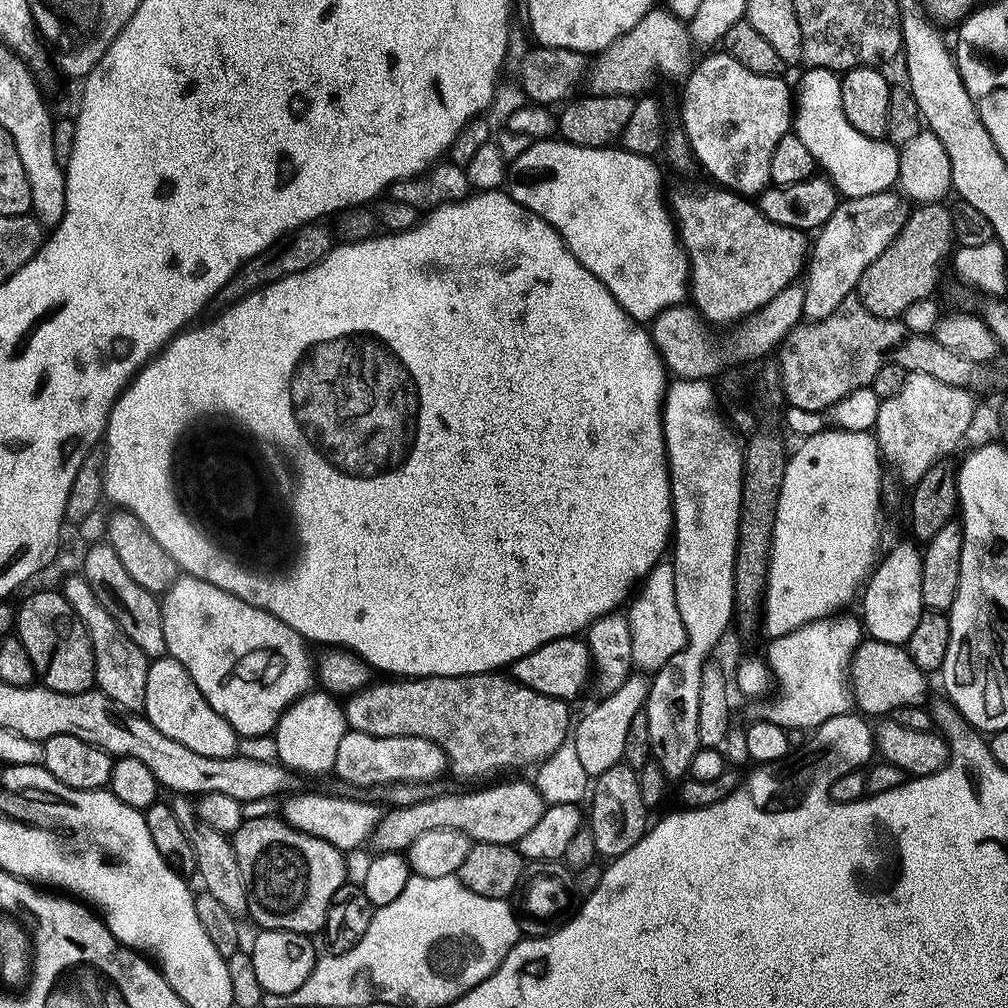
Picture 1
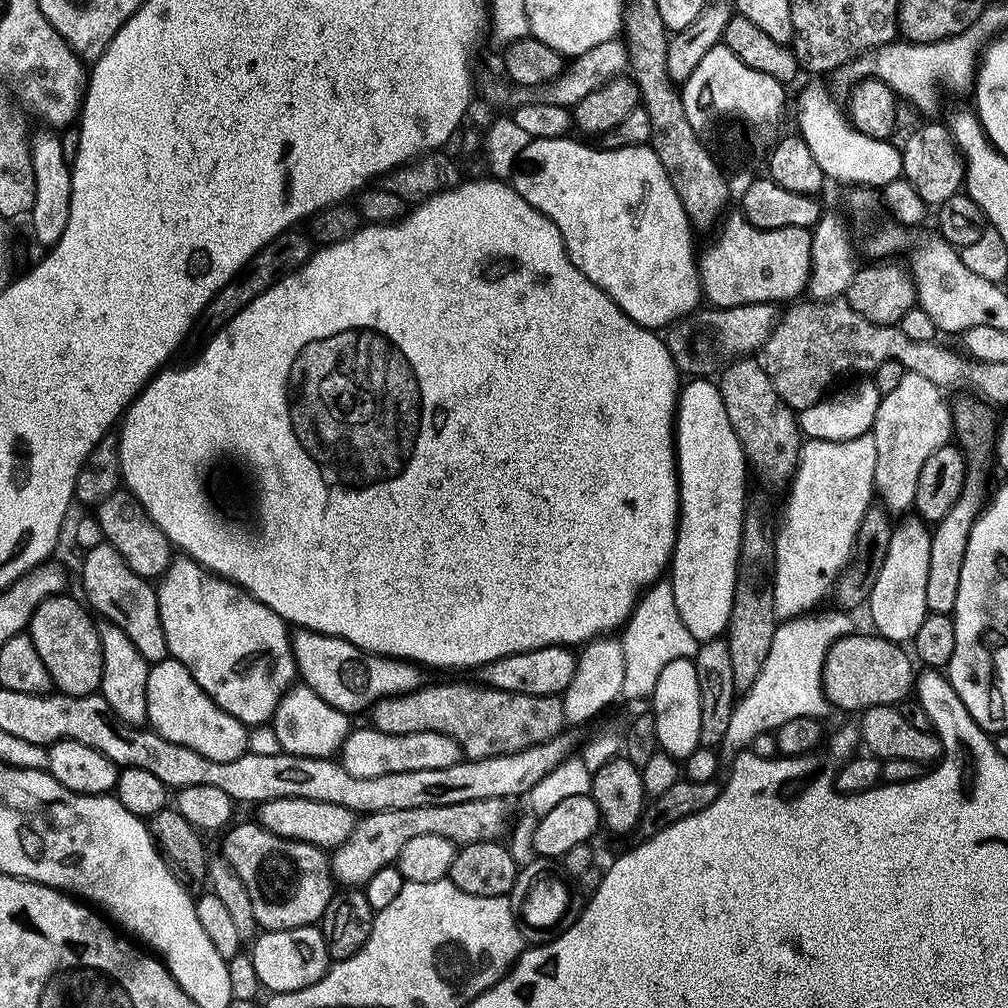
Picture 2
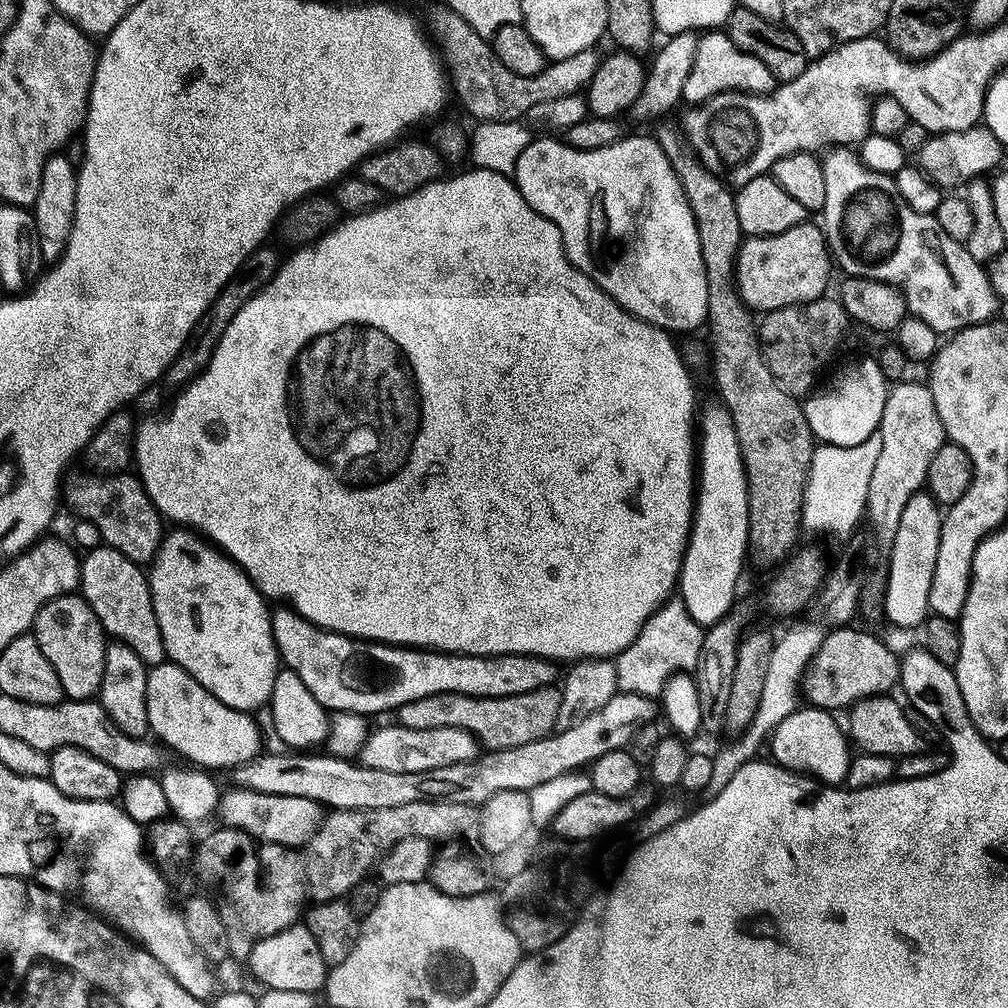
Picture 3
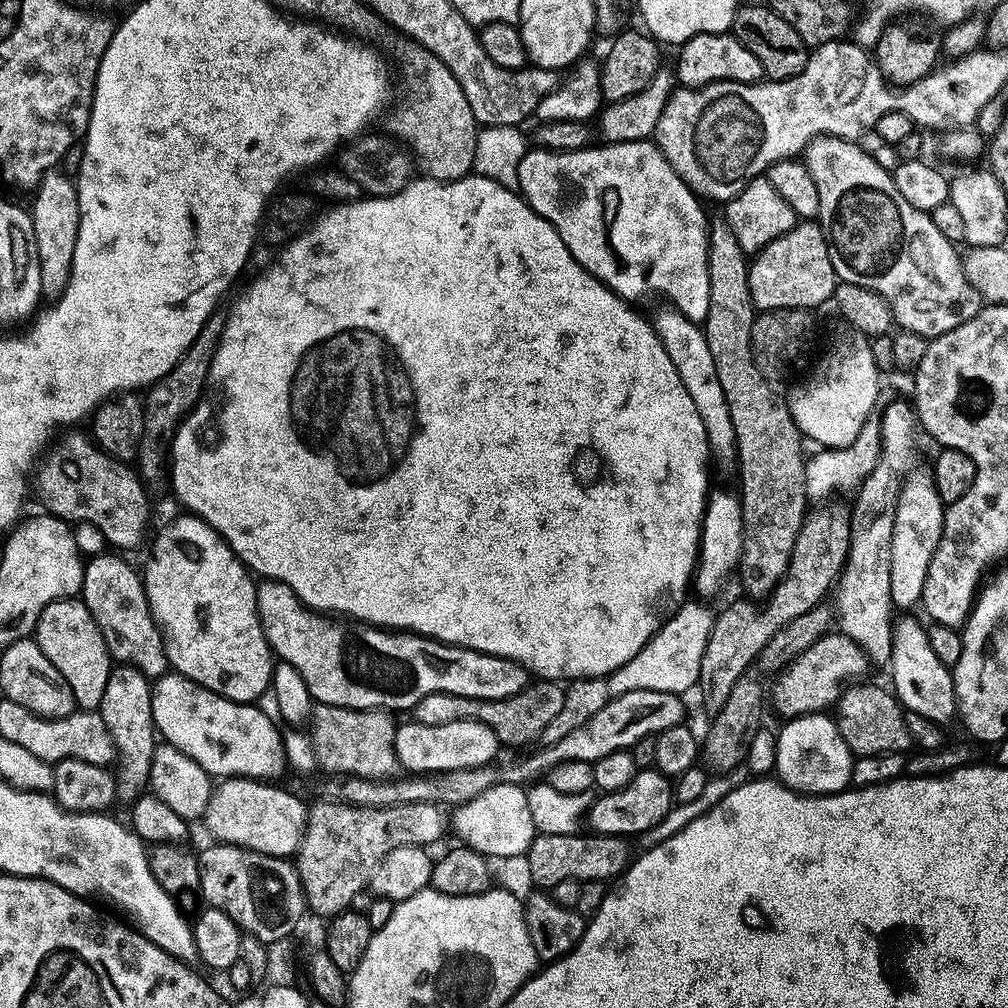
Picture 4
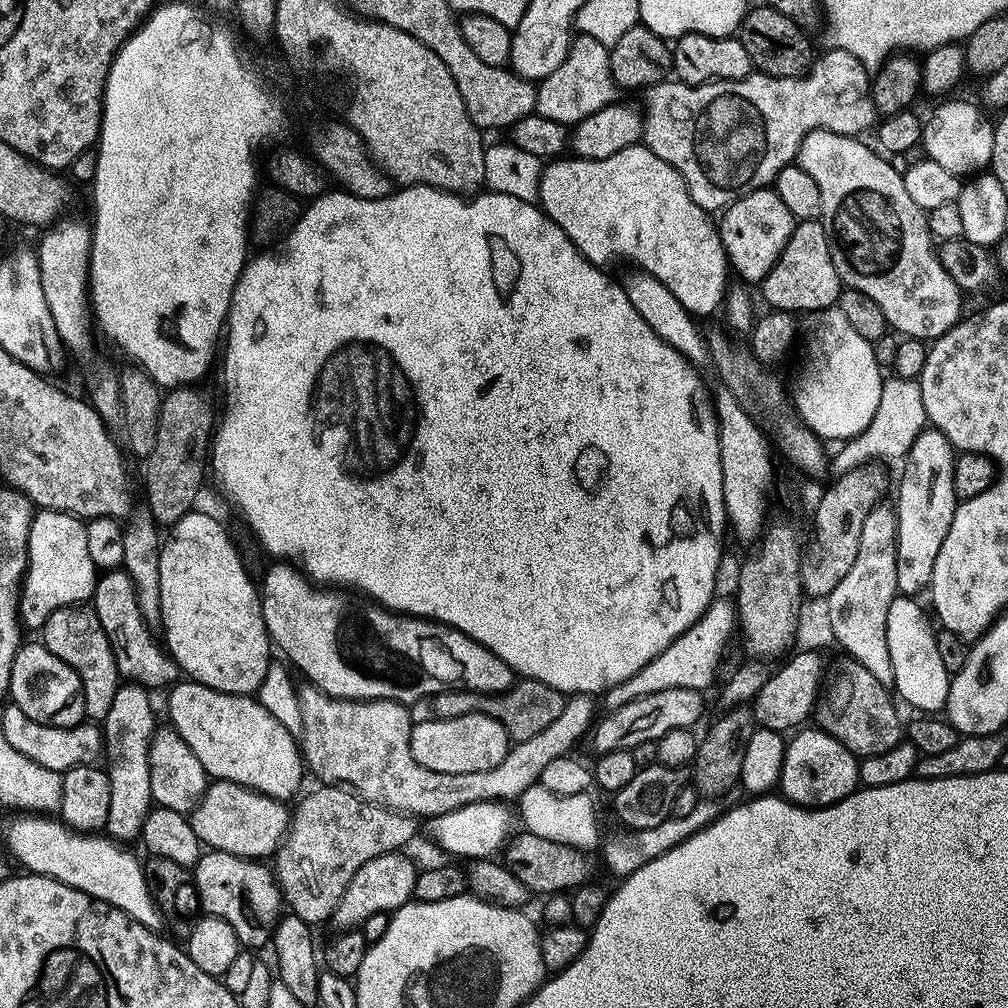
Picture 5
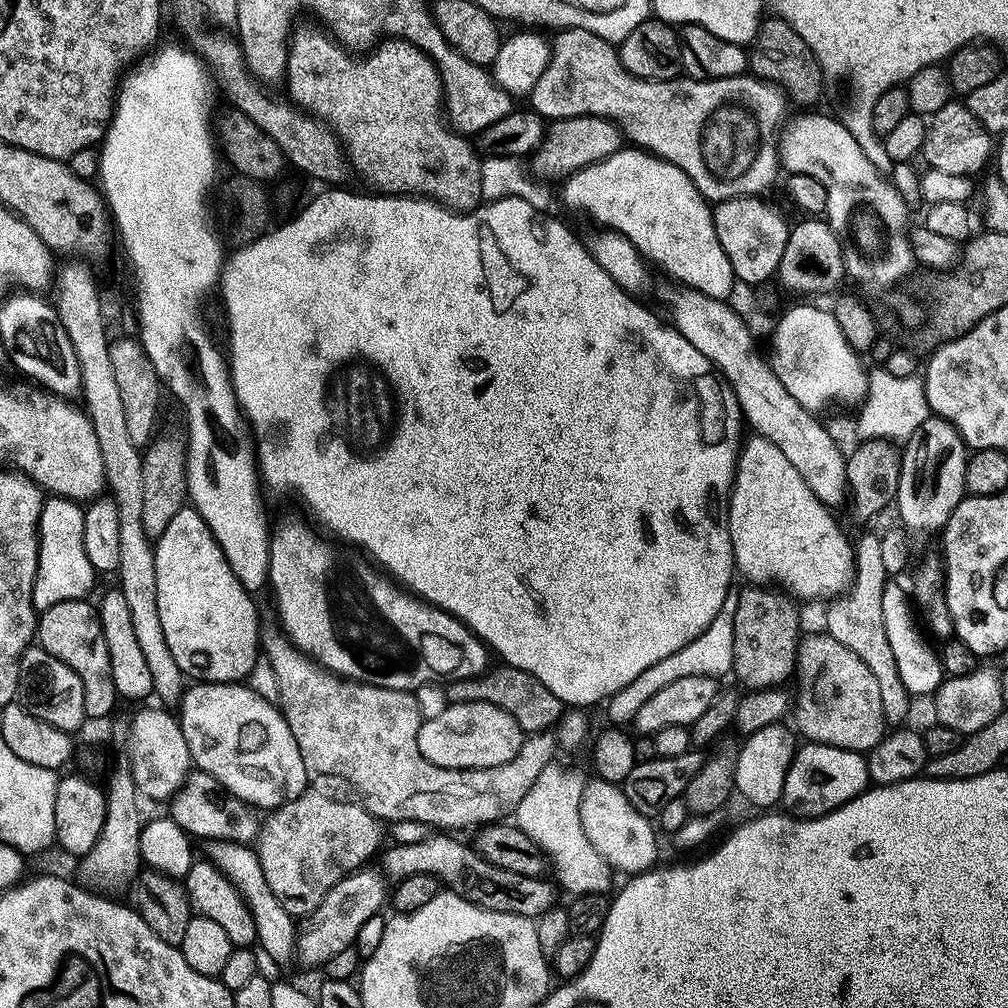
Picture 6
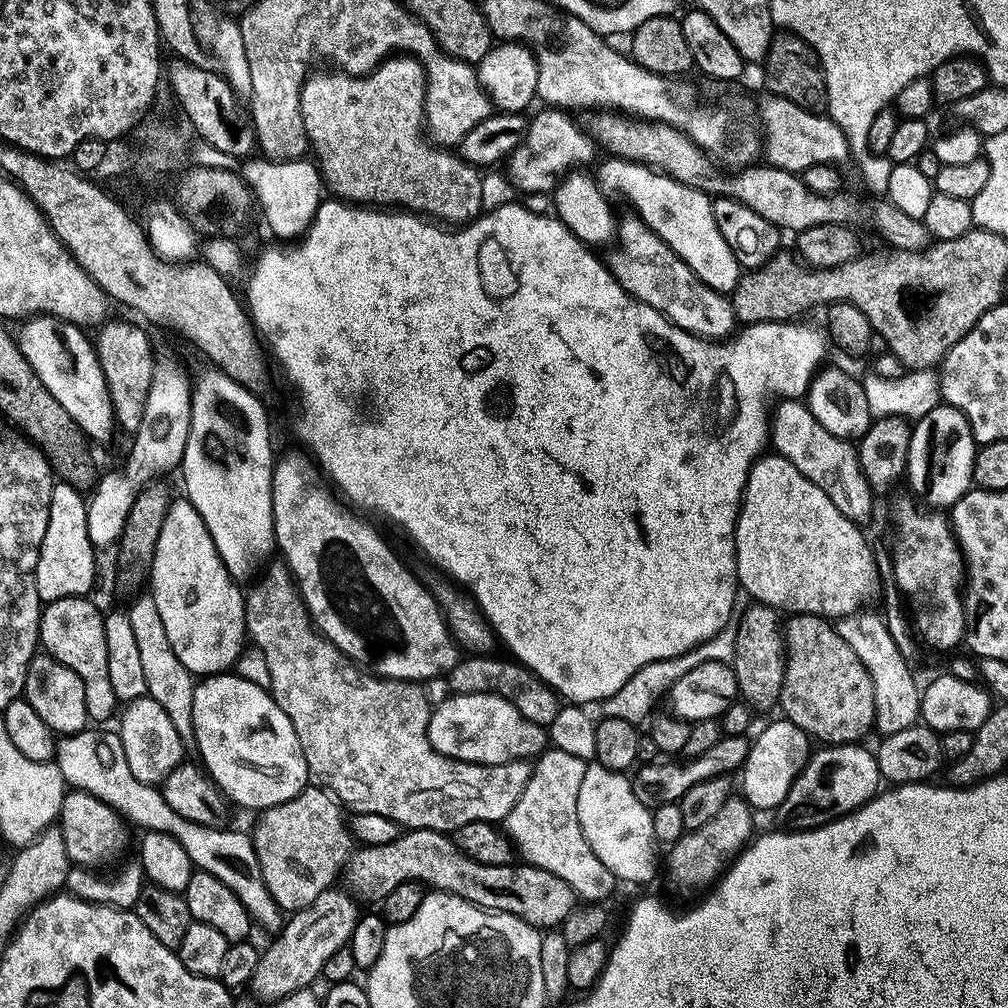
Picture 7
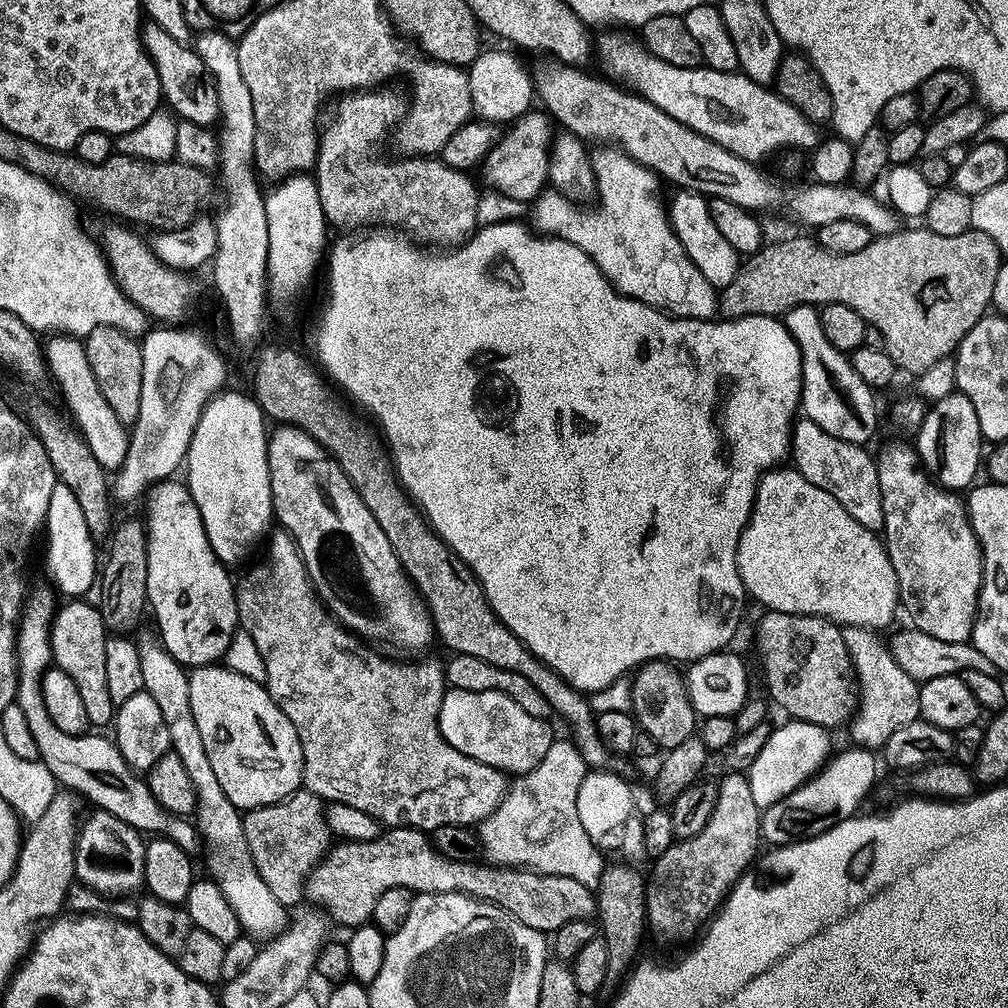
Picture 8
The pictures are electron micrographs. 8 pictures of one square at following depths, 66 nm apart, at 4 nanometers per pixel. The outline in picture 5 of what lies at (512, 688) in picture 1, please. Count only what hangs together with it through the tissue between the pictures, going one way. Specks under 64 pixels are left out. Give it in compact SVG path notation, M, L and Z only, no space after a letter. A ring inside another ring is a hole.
M520 678L513 683L506 692L494 696L484 696L481 692L466 692L463 690L445 690L435 693L431 697L432 708L437 717L454 718L467 712L484 712L487 716L493 716L498 722L502 722L504 729L508 731L513 741L529 740L534 734L539 734L562 714L566 703L565 693L557 688L546 686L546 682L538 682L527 678Z

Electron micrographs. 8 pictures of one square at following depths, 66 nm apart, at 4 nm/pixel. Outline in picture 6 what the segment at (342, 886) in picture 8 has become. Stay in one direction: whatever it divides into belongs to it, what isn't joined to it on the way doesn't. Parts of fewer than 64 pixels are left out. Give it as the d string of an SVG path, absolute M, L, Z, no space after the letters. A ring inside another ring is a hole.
M433 834L422 842L411 842L409 845L395 844L385 847L382 852L384 856L383 871L389 877L403 878L414 874L430 874L436 877L443 885L446 885L458 896L463 896L472 904L477 904L479 908L486 908L489 912L509 912L519 916L535 918L548 912L557 903L556 892L552 889L552 884L548 878L538 876L527 876L526 874L514 874L514 870L502 870L502 866L494 866L480 857L475 847L463 844L460 840L455 840L452 834Z

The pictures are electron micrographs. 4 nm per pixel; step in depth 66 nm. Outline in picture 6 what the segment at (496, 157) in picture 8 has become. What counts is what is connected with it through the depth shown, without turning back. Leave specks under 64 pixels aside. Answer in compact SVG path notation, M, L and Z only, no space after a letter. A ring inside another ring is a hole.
M575 116L565 120L553 120L547 125L544 139L534 150L536 156L530 162L530 172L535 179L543 182L563 181L578 170L594 162L610 158L610 154L625 147L626 137L619 124L606 116Z

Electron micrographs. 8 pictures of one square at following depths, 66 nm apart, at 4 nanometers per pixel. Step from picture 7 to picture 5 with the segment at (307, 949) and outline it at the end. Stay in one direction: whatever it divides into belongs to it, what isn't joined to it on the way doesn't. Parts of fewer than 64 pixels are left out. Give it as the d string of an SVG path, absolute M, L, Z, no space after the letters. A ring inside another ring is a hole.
M403 851L390 852L371 859L354 874L347 892L340 899L338 907L330 917L331 924L341 931L349 931L361 927L365 921L380 912L393 913L396 909L409 903L416 890L418 868L412 865L412 860Z

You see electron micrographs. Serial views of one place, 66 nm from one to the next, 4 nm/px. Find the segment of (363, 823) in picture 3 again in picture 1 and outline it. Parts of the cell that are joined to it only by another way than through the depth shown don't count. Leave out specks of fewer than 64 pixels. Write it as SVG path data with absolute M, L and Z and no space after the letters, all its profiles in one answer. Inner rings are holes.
M516 778L505 779L508 780L505 784L492 784L489 788L476 786L473 792L450 790L409 808L392 808L389 816L388 813L381 815L371 847L376 847L377 853L403 853L426 830L458 830L478 844L519 845L522 834L527 834L538 823L538 818L542 818L546 805L535 783L512 779Z

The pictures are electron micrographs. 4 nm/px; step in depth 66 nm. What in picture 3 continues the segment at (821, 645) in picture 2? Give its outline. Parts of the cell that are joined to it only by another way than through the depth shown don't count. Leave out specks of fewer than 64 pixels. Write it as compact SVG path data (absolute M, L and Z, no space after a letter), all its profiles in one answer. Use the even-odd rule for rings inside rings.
M804 622L804 624L796 624L793 628L786 629L781 636L777 635L775 637L772 652L768 656L766 682L762 682L761 698L754 718L739 734L731 737L732 741L729 744L722 745L717 752L714 752L712 756L714 770L710 777L710 783L704 787L703 795L705 797L717 796L725 788L726 782L732 781L738 769L757 755L756 750L759 748L760 743L763 745L786 716L798 708L796 696L798 700L804 672L812 661L812 655L819 650L825 635L825 629L819 625Z

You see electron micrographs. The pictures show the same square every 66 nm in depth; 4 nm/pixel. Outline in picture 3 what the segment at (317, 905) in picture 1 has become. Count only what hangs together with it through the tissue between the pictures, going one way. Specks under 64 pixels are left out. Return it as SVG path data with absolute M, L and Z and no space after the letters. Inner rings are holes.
M220 826L217 829L217 832L210 833L204 841L196 844L196 863L199 871L203 875L205 872L210 879L217 880L224 887L225 894L240 907L244 914L243 923L261 937L273 936L297 923L305 915L304 903L310 897L310 879L305 857L295 848L261 844L241 828Z

